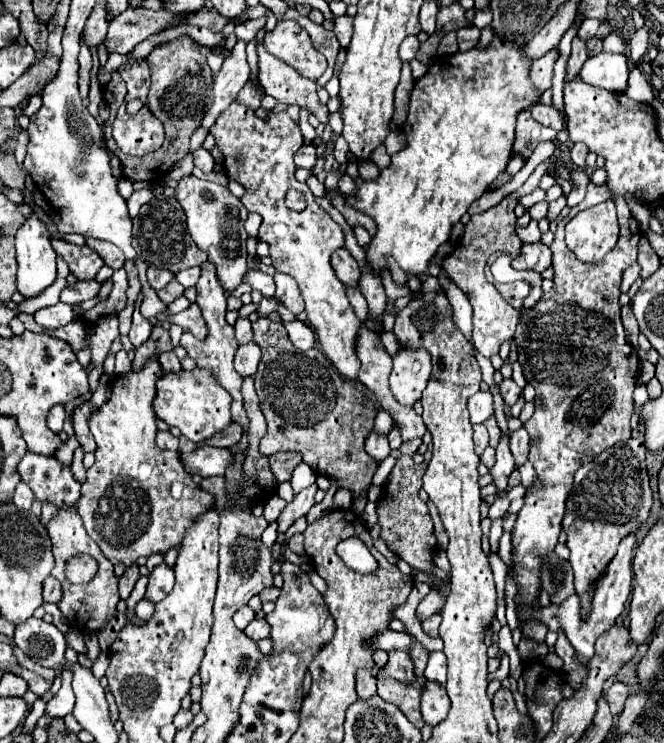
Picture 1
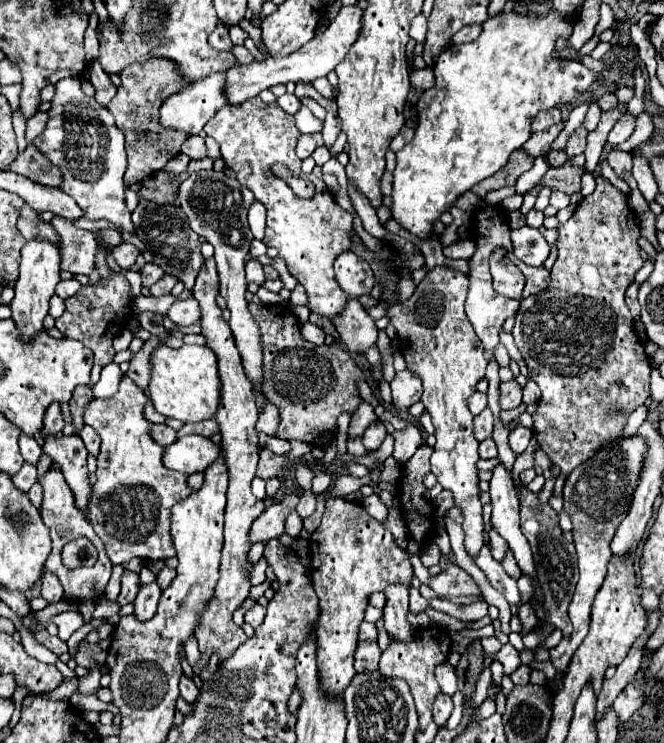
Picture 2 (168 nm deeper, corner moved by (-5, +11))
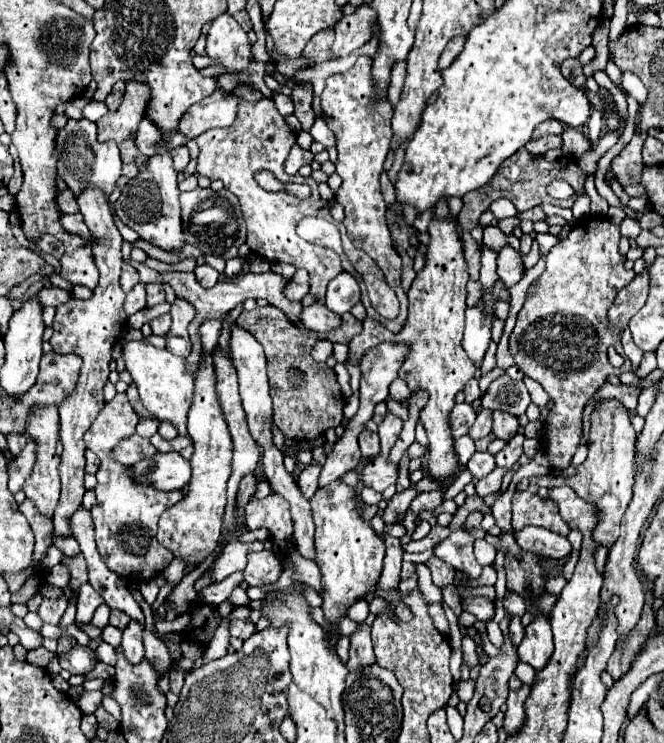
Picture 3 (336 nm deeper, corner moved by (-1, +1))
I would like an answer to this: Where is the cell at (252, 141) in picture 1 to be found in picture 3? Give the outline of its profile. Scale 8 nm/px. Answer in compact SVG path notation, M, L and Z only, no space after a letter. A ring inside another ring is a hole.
M263 98L259 102L241 102L237 120L229 128L217 128L201 134L197 140L197 146L201 150L197 160L199 174L211 178L211 180L223 180L225 188L231 190L239 202L243 216L247 220L247 246L257 256L269 260L269 262L285 262L295 268L303 268L309 272L309 294L315 296L317 302L323 302L325 290L329 280L333 280L343 268L339 256L323 246L315 246L301 236L297 236L295 226L305 216L319 216L325 220L333 220L329 214L329 204L321 200L318 183L311 177L304 178L299 174L288 175L283 170L285 158L289 156L289 150L293 144L297 144L297 134L285 124L283 116L275 108L273 100ZM257 170L271 170L279 180L284 183L309 184L313 194L309 200L297 200L291 194L285 192L265 192L257 182L253 180L253 174Z

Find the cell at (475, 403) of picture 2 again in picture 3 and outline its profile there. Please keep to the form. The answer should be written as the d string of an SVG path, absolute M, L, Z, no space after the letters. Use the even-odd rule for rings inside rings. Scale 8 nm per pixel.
M461 402L461 404L455 404L453 412L451 412L451 430L453 430L453 436L459 438L463 434L469 432L469 428L473 426L475 422L475 408L467 402Z

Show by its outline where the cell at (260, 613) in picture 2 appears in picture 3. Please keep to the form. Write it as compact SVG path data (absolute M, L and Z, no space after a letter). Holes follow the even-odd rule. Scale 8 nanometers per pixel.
M233 620L231 622L231 636L247 640L255 632L255 624L249 620Z

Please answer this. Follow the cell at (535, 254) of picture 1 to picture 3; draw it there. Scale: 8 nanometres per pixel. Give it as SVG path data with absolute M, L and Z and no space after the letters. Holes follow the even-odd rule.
M503 246L497 258L497 274L507 284L513 286L525 276L525 264L521 250L515 250L513 246Z

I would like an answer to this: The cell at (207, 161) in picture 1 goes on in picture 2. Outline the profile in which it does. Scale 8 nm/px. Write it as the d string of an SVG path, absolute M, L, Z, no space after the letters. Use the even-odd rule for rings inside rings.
M191 136L183 142L181 146L181 154L187 154L189 158L193 160L199 160L199 158L205 158L207 156L207 150L205 150L205 142L201 136Z

